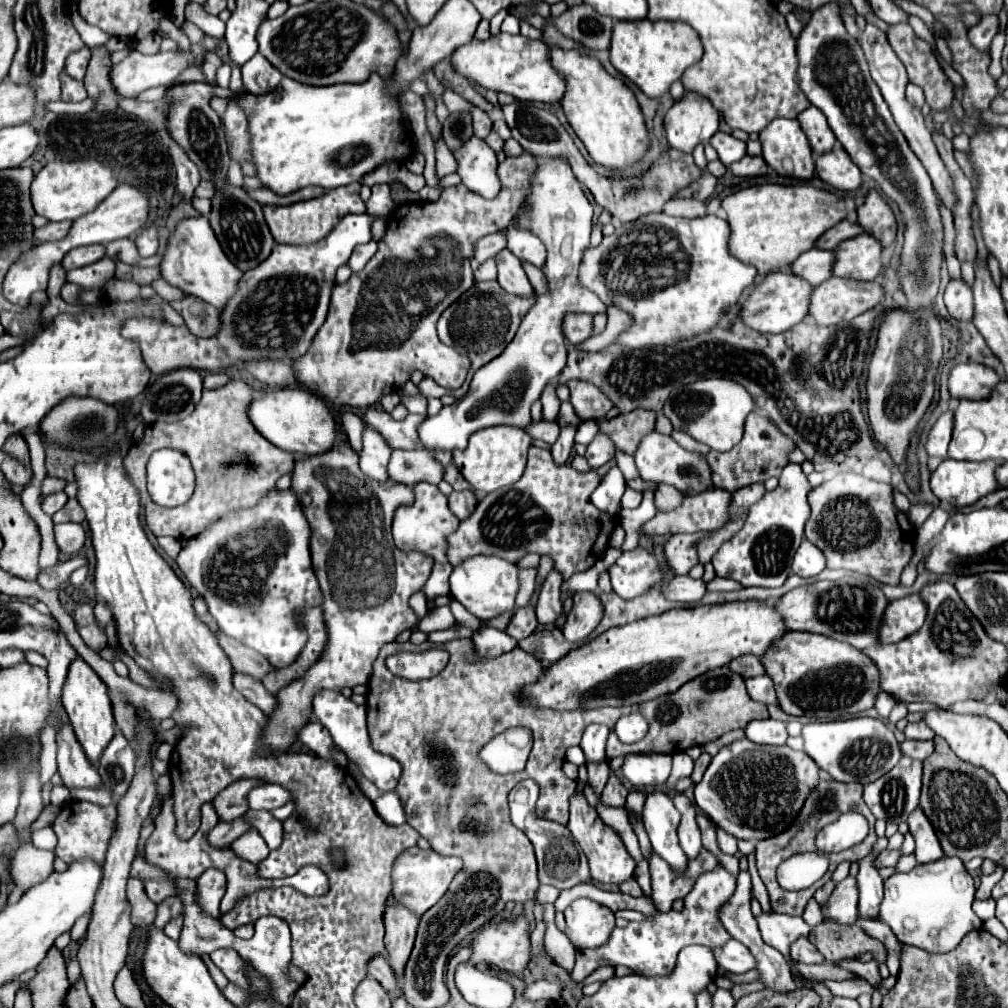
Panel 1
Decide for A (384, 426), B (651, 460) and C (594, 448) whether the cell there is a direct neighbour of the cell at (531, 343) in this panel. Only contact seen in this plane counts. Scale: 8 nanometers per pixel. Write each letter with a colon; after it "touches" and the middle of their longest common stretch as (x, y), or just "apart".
A: touches (417, 433)
B: apart
C: apart

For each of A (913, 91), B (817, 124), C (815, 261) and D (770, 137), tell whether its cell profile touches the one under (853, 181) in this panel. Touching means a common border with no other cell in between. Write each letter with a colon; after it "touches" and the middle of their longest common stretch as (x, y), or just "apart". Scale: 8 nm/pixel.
A: apart
B: touches (827, 151)
C: apart
D: touches (814, 165)

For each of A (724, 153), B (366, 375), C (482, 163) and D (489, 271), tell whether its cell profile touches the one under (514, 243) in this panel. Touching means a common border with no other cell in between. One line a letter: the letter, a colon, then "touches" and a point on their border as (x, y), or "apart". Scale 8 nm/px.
A: apart
B: touches (509, 221)
C: apart
D: apart

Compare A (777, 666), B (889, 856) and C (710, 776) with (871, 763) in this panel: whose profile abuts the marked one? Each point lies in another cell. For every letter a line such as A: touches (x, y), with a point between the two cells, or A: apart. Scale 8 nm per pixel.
A: touches (851, 717)
B: apart
C: touches (812, 758)

